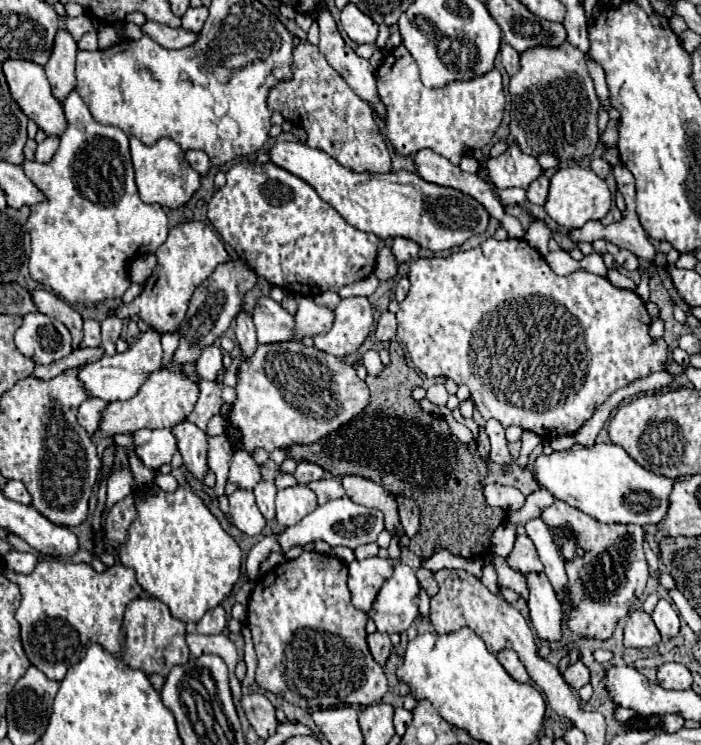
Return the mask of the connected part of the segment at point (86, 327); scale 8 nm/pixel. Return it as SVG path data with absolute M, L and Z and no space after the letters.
M84 319L83 323L83 340L80 348L95 348L101 345L101 326L94 319Z

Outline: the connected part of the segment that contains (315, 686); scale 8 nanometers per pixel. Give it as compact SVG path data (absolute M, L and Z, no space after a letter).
M302 551L300 557L274 567L256 581L248 601L248 627L258 653L256 683L264 691L272 691L302 709L326 709L346 703L366 707L384 697L388 691L386 677L366 645L364 627L368 615L352 605L346 577L348 567L340 559L314 551Z

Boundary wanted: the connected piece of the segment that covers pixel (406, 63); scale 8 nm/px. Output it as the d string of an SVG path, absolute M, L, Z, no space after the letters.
M404 45L386 53L376 69L376 87L378 97L386 107L384 135L398 155L414 157L416 151L432 149L456 165L460 165L460 159L466 153L482 149L492 141L506 105L502 77L496 69L490 69L476 79L452 81L438 89L424 87L418 65Z

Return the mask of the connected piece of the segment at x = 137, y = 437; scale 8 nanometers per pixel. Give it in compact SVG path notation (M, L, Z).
M140 429L134 433L134 455L150 469L158 469L164 463L170 463L174 451L176 439L170 429Z

